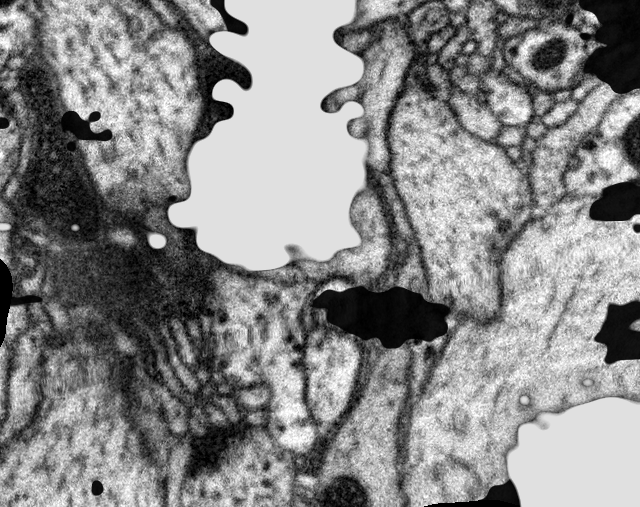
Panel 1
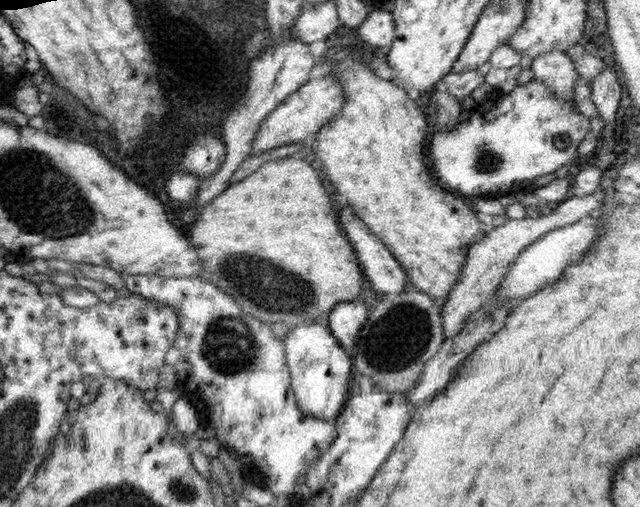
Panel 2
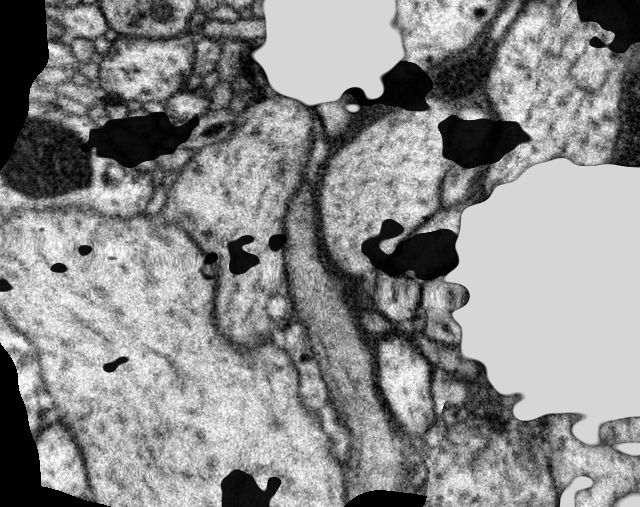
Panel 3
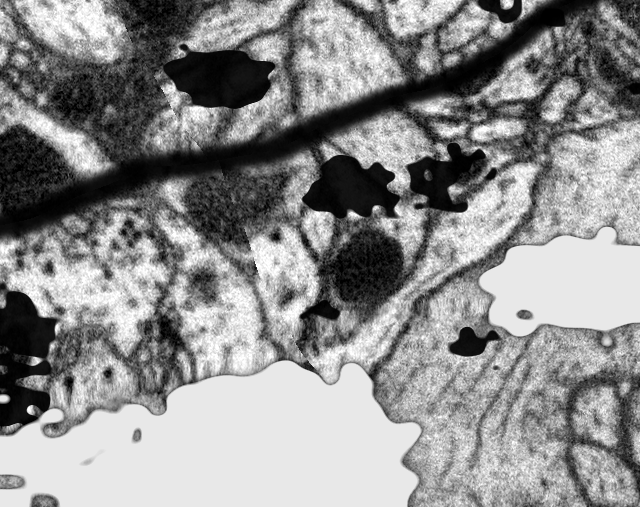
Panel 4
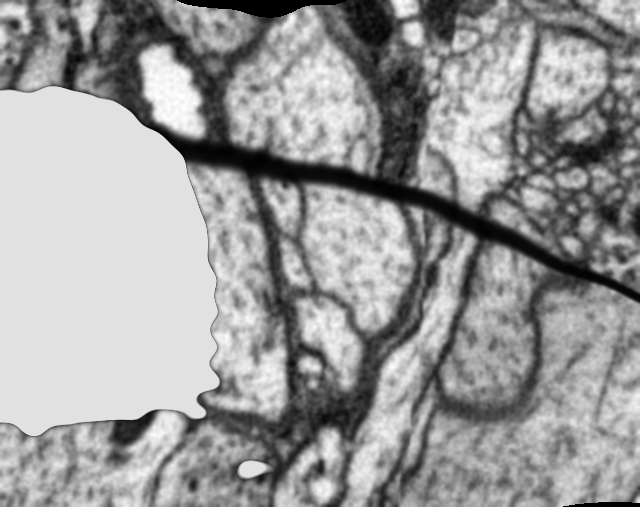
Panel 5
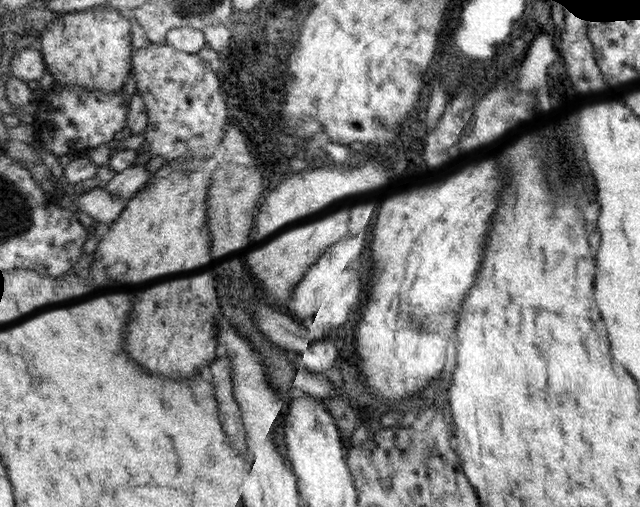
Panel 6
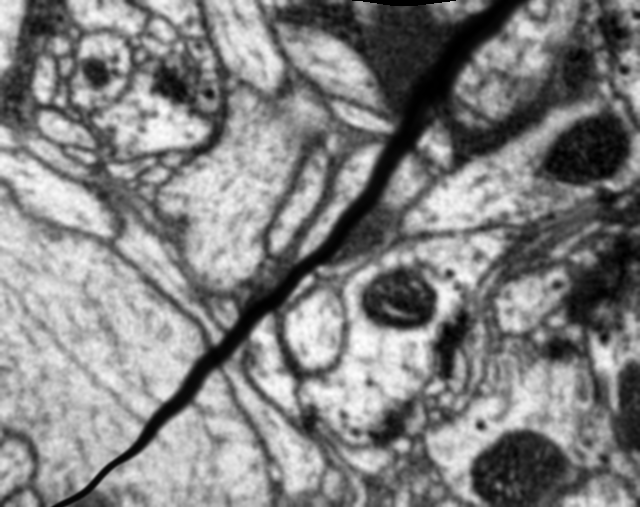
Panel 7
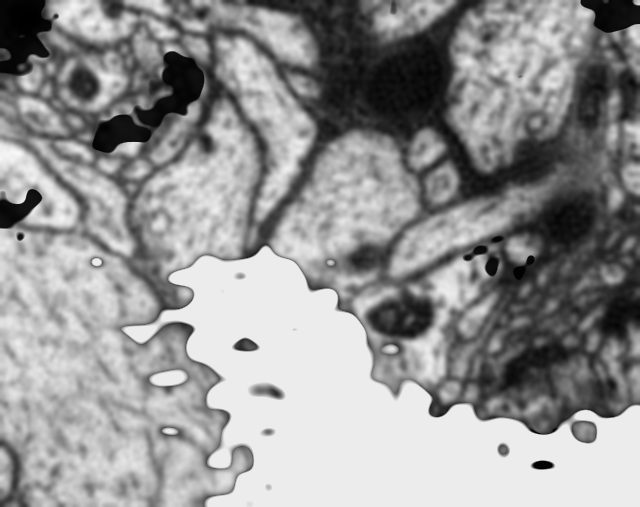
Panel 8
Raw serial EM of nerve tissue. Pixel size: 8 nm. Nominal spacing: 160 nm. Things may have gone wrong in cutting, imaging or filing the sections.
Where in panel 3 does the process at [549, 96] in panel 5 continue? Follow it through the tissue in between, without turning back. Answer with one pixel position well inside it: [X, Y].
[154, 3]

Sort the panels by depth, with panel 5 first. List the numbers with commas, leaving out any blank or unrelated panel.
5, 6, 3, 1, 8, 7, 2, 4

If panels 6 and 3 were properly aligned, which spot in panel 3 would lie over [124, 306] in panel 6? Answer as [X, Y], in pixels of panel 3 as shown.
[196, 297]

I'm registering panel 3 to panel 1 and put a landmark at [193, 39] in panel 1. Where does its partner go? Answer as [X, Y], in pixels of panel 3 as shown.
[503, 6]

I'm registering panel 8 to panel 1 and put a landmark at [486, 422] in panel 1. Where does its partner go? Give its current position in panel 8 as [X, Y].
[172, 457]

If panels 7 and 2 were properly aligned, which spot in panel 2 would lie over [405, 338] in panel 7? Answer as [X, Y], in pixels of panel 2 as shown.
[237, 391]

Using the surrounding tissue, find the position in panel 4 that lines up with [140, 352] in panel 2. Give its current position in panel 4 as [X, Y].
[123, 293]

